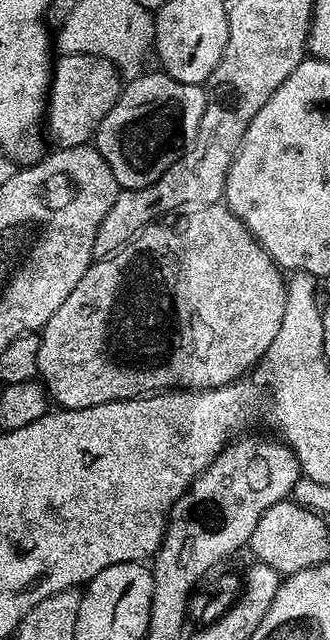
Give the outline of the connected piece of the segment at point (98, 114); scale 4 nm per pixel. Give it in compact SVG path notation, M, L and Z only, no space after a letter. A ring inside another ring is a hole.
M68 54L60 57L53 66L45 111L45 130L49 138L51 133L54 145L81 146L90 143L101 120L119 99L120 89L121 75L109 60L92 54Z

